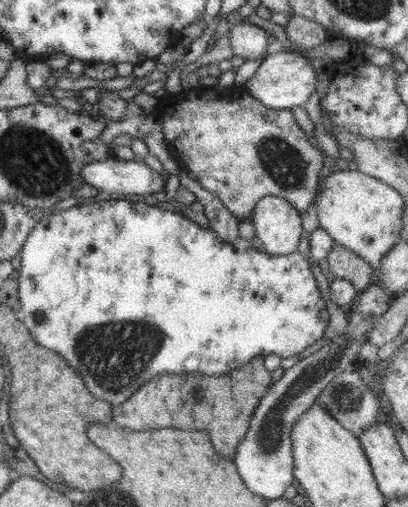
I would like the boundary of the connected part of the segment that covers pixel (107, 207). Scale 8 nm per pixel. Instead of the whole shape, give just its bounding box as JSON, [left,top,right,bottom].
[16,196,336,407]

